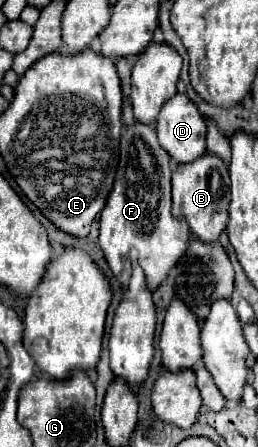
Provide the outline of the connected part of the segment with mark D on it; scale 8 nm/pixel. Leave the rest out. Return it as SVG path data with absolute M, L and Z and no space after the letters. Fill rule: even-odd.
M175 94L173 98L169 98L169 102L165 102L165 106L161 106L161 112L157 116L157 140L159 144L165 148L165 152L179 164L187 164L193 162L195 158L199 158L201 154L205 154L205 132L207 132L207 122L205 118L201 118L197 106L189 100L187 94Z

